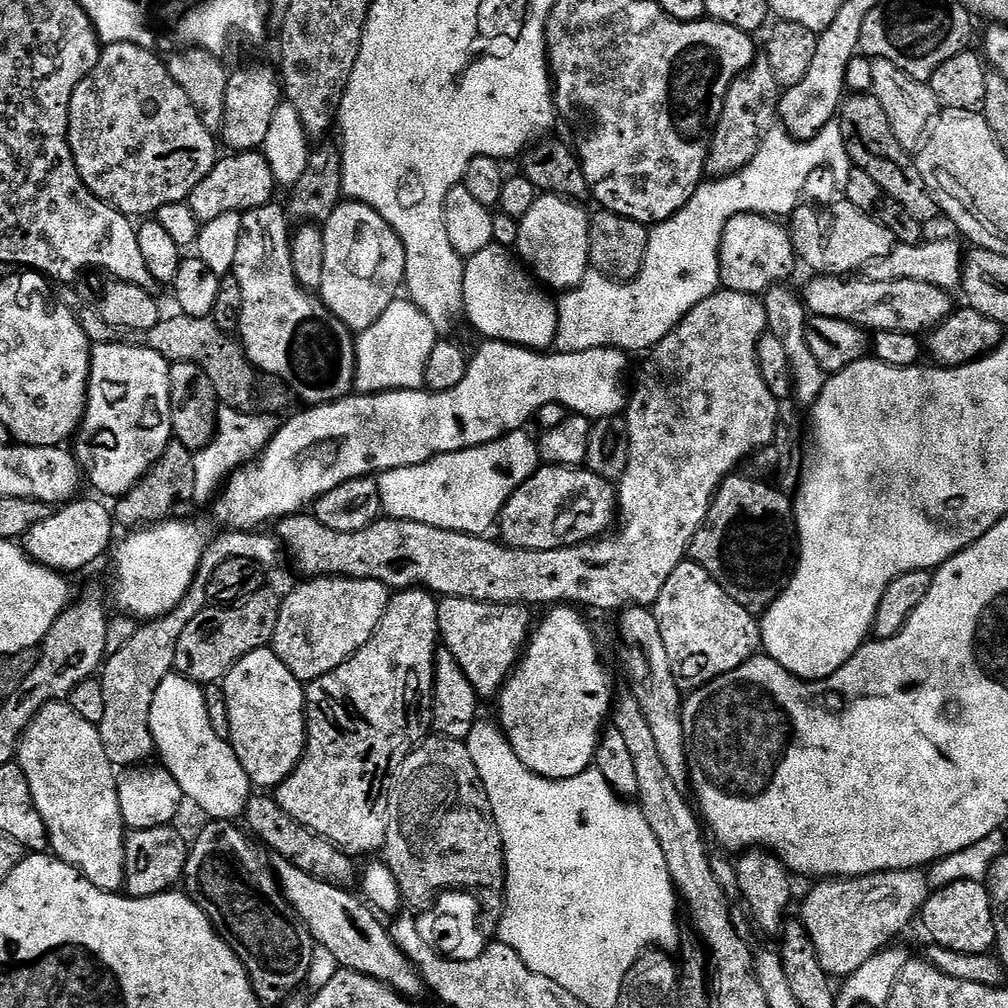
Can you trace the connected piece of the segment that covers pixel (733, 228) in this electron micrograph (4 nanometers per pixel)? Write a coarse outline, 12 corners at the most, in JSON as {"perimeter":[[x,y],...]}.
{"perimeter":[[755,212],[726,222],[720,283],[764,294],[798,264],[789,229]]}

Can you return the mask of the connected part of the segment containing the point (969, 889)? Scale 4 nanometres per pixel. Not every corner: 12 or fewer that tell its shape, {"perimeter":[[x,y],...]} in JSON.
{"perimeter":[[953,879],[922,909],[932,944],[992,952],[987,883]]}

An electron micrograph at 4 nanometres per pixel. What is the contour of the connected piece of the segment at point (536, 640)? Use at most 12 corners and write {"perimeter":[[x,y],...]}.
{"perimeter":[[572,606],[539,621],[499,693],[547,780],[593,763],[612,680]]}

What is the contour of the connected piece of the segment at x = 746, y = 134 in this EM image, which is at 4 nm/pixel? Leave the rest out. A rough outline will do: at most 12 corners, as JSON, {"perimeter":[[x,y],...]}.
{"perimeter":[[767,58],[728,87],[704,171],[733,176],[777,123]]}

